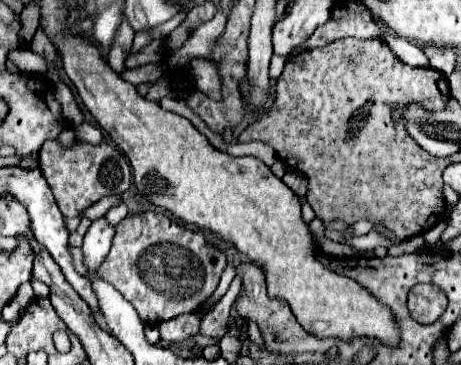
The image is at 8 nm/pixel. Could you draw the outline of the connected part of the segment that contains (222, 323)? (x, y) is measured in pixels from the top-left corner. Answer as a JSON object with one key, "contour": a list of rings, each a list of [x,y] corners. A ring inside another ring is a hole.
{"contour":[[[235,276],[227,294],[209,312],[203,314],[201,324],[199,324],[201,336],[209,336],[209,338],[215,338],[215,340],[223,338],[223,334],[229,330],[229,312],[231,312],[231,304],[235,302],[235,298],[241,290],[239,286],[241,286],[241,280],[239,280],[239,276]]]}

